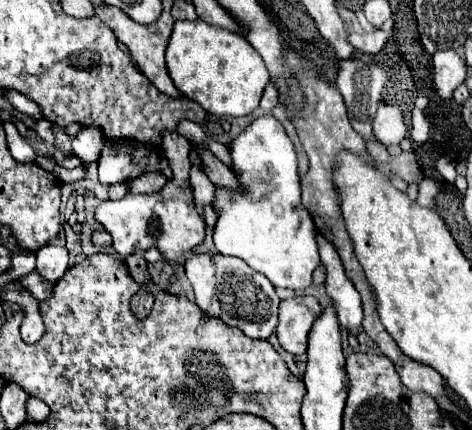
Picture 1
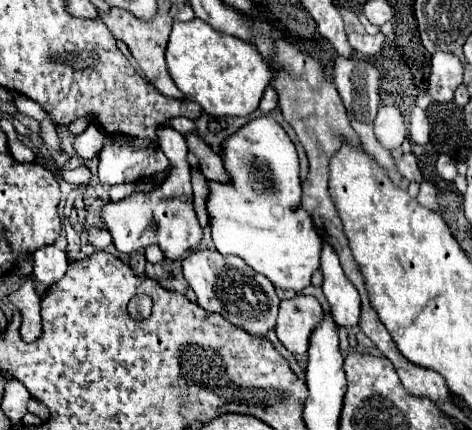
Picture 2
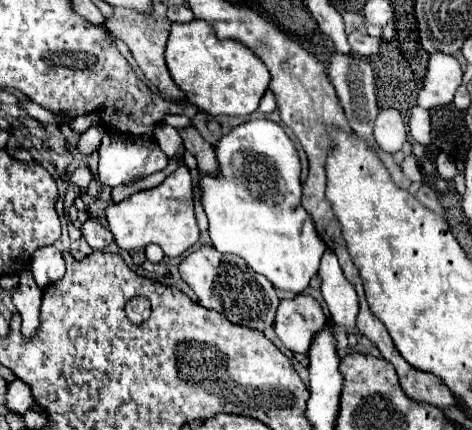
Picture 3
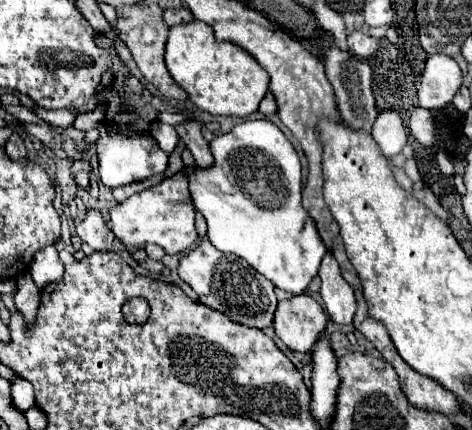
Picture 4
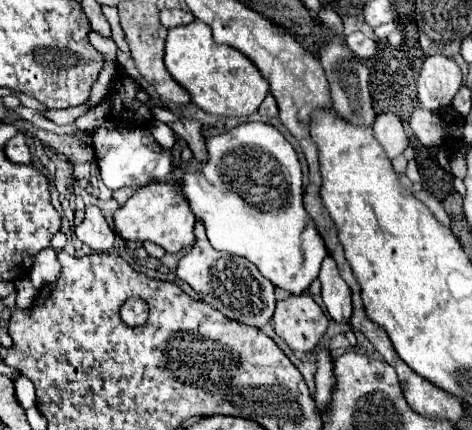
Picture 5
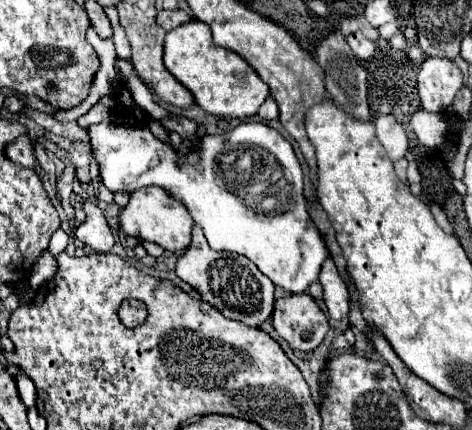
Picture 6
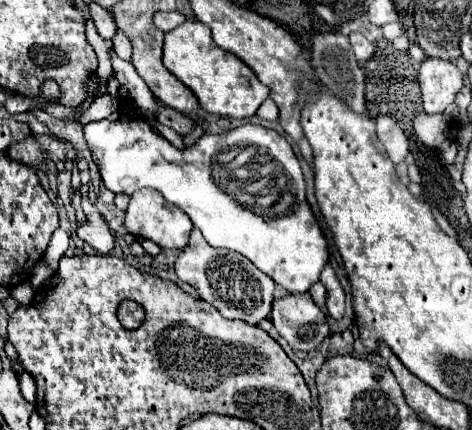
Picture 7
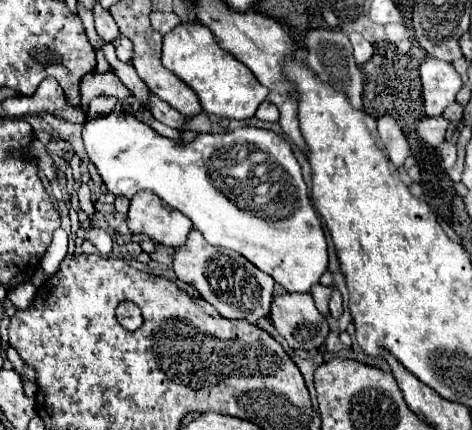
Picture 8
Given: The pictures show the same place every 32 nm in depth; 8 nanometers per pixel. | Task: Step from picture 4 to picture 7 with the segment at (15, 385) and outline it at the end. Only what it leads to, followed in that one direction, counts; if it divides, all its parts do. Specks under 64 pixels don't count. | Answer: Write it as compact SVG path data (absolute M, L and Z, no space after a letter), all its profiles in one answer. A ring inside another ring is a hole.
M22 372L22 374L18 376L18 382L20 382L20 392L22 392L24 400L30 402L30 404L34 404L34 398L36 398L36 386L34 386L32 376L26 376L26 372Z

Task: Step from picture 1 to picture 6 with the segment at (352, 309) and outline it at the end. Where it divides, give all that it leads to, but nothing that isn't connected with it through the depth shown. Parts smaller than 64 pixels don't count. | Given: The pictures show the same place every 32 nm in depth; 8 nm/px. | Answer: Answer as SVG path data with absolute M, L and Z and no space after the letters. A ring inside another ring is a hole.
M328 258L322 264L320 282L324 288L324 304L328 308L328 314L334 320L344 320L350 310L350 296L348 296L348 288L344 284L344 280L340 278L332 258Z

